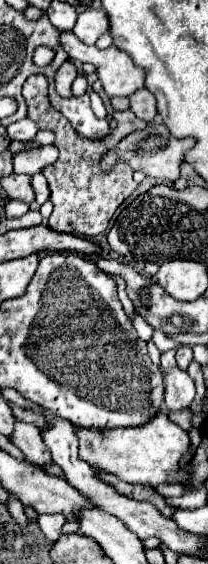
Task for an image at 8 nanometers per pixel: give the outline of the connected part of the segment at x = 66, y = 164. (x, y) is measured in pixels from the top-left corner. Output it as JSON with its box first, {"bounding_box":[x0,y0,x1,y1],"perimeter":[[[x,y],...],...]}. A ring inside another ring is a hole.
{"bounding_box":[23,74,145,238],"perimeter":[[[33,74],[27,78],[23,84],[23,98],[29,108],[27,116],[35,120],[41,130],[55,132],[55,146],[59,148],[57,164],[43,170],[49,182],[49,188],[51,188],[51,202],[55,206],[53,214],[49,216],[49,228],[75,234],[75,236],[83,236],[83,238],[105,232],[113,212],[119,208],[119,204],[125,198],[131,196],[131,192],[137,188],[137,182],[133,180],[133,172],[131,168],[127,168],[127,164],[119,164],[115,172],[109,172],[107,176],[103,176],[103,172],[99,172],[99,156],[103,156],[107,148],[115,148],[115,144],[119,144],[119,140],[127,132],[133,132],[135,128],[143,128],[145,122],[139,120],[131,110],[115,112],[117,128],[111,130],[111,134],[105,140],[93,142],[89,138],[81,138],[73,130],[69,120],[63,118],[61,112],[51,108],[49,98],[47,98],[47,78],[43,74]]]}

